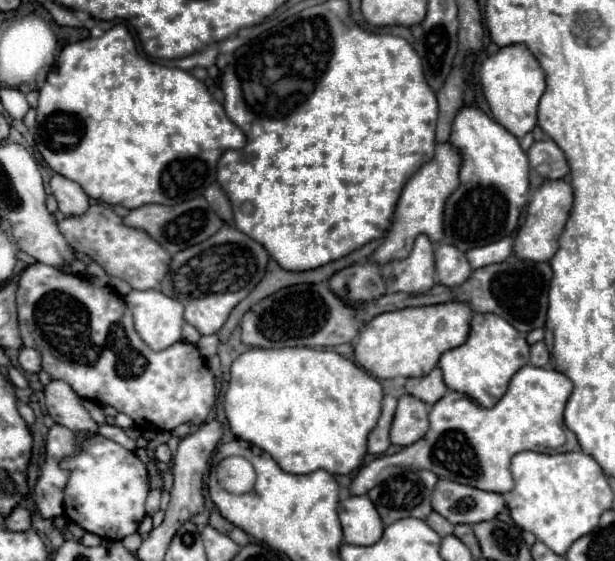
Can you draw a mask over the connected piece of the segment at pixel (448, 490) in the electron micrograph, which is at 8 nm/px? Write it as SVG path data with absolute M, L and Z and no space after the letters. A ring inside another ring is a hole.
M440 479L432 493L432 507L450 523L482 523L492 521L506 507L500 493L480 491L468 485Z

